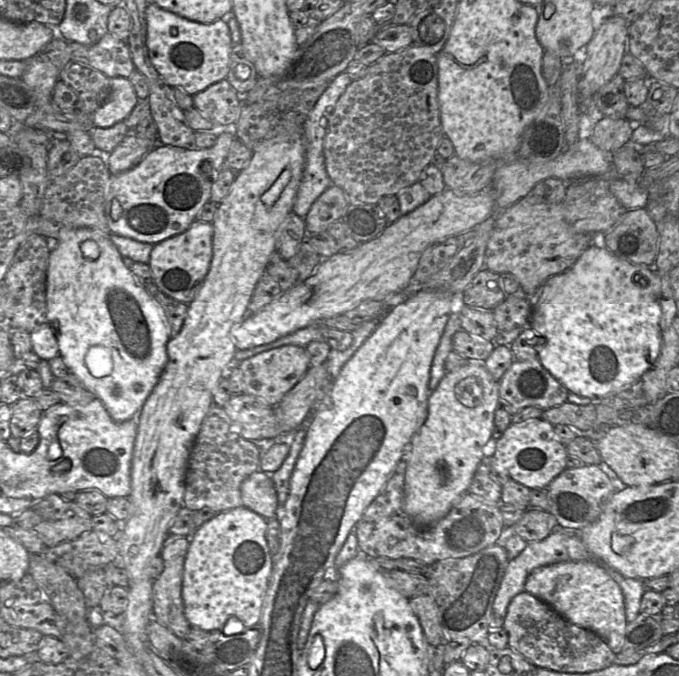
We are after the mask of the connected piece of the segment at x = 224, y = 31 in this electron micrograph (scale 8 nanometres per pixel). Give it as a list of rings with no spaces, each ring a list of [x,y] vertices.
[[[149,1],[146,8],[148,55],[154,68],[171,87],[178,87],[195,95],[227,78],[232,52],[228,23],[217,20],[202,24],[164,10]]]

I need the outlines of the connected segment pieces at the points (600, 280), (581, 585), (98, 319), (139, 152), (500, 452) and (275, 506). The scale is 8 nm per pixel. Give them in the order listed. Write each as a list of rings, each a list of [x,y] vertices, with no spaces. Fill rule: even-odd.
[[[602,245],[589,246],[569,269],[547,279],[534,298],[530,327],[546,339],[538,353],[542,366],[569,392],[590,399],[626,389],[641,380],[660,352],[661,276],[652,266],[621,260]]]
[[[599,559],[567,561],[534,569],[524,589],[547,603],[567,621],[599,635],[618,654],[624,642],[627,621],[622,590]]]
[[[85,227],[60,230],[57,243],[49,255],[46,279],[46,305],[48,324],[52,327],[57,339],[59,355],[69,368],[70,373],[75,375],[96,398],[101,400],[114,421],[124,422],[130,419],[136,419],[145,401],[158,383],[167,364],[168,356],[166,346],[171,337],[169,335],[168,321],[162,308],[150,296],[147,289],[138,282],[132,270],[125,266],[123,256],[110,239],[108,233]]]
[[[131,130],[110,154],[108,169],[111,175],[131,169],[158,144],[162,143],[155,140],[139,138]]]
[[[541,418],[511,423],[497,439],[493,458],[497,470],[529,489],[546,488],[566,469],[568,453],[554,431],[554,425]]]
[[[262,471],[253,472],[240,486],[243,507],[266,520],[279,515],[279,504],[271,476]]]

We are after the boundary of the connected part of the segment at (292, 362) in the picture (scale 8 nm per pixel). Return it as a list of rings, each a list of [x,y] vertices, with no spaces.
[[[287,345],[245,359],[238,367],[242,373],[243,394],[276,406],[306,374],[310,368],[310,358],[305,347]]]

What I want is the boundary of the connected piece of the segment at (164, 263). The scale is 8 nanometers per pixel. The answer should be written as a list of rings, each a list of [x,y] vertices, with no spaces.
[[[194,221],[184,232],[154,244],[149,266],[154,283],[167,296],[190,304],[200,290],[213,256],[213,223]]]

